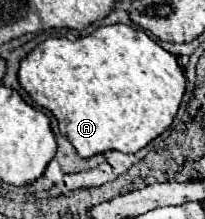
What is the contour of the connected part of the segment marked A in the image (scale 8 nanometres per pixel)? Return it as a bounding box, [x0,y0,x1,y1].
[17,25,187,159]

